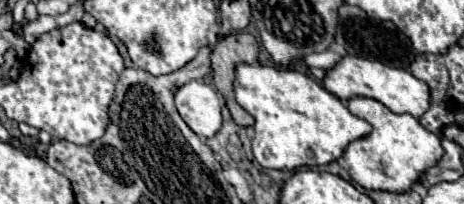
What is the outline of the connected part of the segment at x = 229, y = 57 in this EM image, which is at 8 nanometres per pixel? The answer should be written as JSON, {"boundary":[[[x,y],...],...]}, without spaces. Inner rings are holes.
{"boundary":[[[232,31],[226,37],[220,37],[216,45],[212,47],[210,61],[212,61],[212,77],[218,93],[226,99],[226,107],[232,113],[232,119],[248,127],[254,123],[254,117],[246,113],[236,101],[234,101],[234,91],[232,91],[232,81],[234,81],[234,65],[246,61],[254,63],[258,59],[258,41],[250,33],[238,33]]]}

